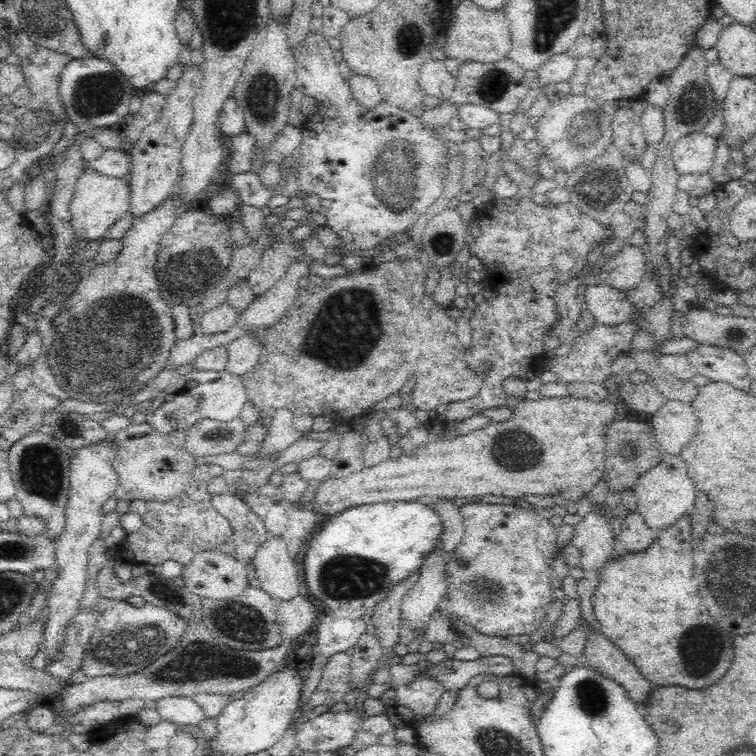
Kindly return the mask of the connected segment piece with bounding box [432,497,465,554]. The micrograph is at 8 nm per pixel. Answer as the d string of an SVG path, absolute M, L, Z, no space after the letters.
M446 497L439 498L439 501L432 507L440 515L440 520L444 525L444 532L441 536L441 550L448 554L448 552L455 550L463 539L465 526L459 508L452 499Z

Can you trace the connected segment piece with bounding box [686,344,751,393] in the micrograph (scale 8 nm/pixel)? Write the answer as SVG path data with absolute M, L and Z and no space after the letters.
M710 344L699 346L687 352L690 364L697 374L706 376L712 382L727 382L742 392L751 392L751 380L745 360L732 349Z

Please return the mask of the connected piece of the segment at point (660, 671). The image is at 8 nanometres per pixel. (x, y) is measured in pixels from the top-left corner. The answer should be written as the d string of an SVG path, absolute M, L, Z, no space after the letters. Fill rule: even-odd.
M682 516L674 524L658 530L656 540L644 552L630 552L619 558L609 559L598 574L598 588L594 592L594 614L599 622L599 632L610 642L620 646L620 650L636 664L639 672L654 686L686 686L686 688L706 688L712 686L728 672L734 660L732 638L728 632L718 630L718 620L708 614L702 595L698 596L698 586L692 582L694 560L692 560L693 527L691 517ZM680 672L690 678L662 678Z

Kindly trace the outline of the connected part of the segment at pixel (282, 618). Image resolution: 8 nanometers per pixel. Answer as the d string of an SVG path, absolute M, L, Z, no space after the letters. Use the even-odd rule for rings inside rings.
M303 595L286 601L277 601L277 622L284 640L293 640L306 633L318 616L314 598Z

